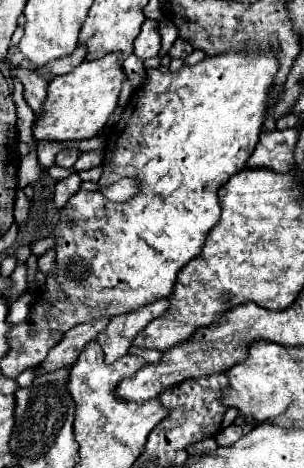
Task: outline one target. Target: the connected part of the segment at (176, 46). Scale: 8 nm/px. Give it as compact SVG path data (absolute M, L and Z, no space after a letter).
M177 39L177 41L173 43L173 47L169 49L169 57L171 57L171 59L185 59L185 57L191 55L191 53L193 53L193 47L191 47L191 43L185 41L185 39Z

